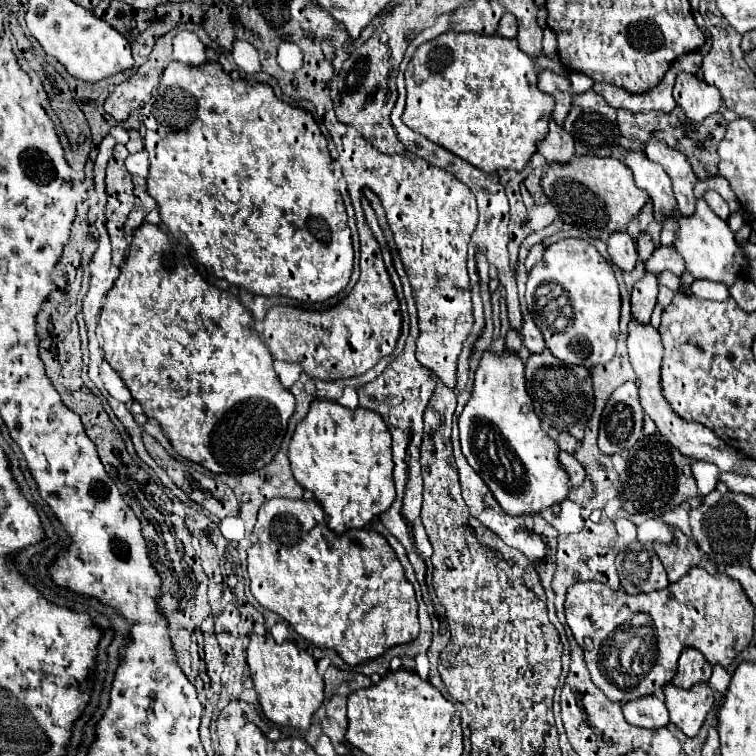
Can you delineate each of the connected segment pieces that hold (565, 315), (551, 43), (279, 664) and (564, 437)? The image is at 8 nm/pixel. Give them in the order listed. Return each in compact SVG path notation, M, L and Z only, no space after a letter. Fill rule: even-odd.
M562 239L544 251L544 257L528 273L526 285L528 311L534 315L534 323L544 335L546 347L566 363L594 367L612 359L618 341L618 319L620 319L620 291L612 271L612 265L596 251L590 241L584 239Z
M549 27L544 29L542 46L546 55L552 55L557 51L556 35Z
M250 633L246 653L248 653L246 661L264 715L276 725L308 729L312 723L312 715L324 701L324 681L316 673L314 657L310 657L306 651L300 651L292 641L276 643L268 633L266 635Z
M560 433L558 439L556 439L556 443L558 443L558 447L560 447L562 451L566 451L566 453L570 453L570 455L576 453L578 441L576 441L572 435L568 435L568 433Z

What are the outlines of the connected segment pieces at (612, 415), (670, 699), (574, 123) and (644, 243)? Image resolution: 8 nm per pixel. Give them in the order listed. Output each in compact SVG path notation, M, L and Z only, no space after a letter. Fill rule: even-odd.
M624 383L604 407L598 435L600 451L614 455L632 449L642 437L642 417L644 411L640 411L636 383Z
M698 683L690 689L680 689L674 685L664 687L666 707L670 711L670 721L678 725L688 737L694 737L710 707L714 705L714 691L708 683Z
M592 89L580 95L574 95L572 109L564 121L564 131L576 139L576 155L596 155L610 157L616 147L620 147L620 133L616 125L616 109L610 107L598 93Z
M642 233L640 239L638 239L638 255L640 255L640 259L646 261L652 255L652 251L654 251L654 243L650 241L650 237L646 233Z

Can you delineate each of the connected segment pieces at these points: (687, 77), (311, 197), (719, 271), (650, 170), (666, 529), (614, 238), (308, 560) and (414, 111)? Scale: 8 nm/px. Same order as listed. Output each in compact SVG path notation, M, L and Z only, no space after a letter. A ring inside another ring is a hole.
M686 71L678 73L676 77L674 99L684 109L684 113L696 123L704 121L708 115L720 111L722 107L720 91Z
M172 61L162 75L160 87L152 99L142 107L142 123L146 127L144 149L150 153L150 177L148 177L148 193L158 201L162 223L168 231L182 243L188 245L196 263L204 265L208 273L226 279L228 283L240 285L256 295L284 295L298 301L326 301L340 293L352 275L354 267L354 249L350 229L346 225L346 209L342 197L336 187L336 179L330 169L330 153L326 147L326 139L312 119L308 111L296 105L288 105L274 95L274 89L266 83L246 85L244 79L234 81L228 73L224 73L220 63L204 63L204 65L184 65Z
M698 199L694 215L680 217L676 239L674 239L674 249L682 255L686 263L686 271L692 273L694 279L708 279L708 281L724 283L730 289L738 279L746 279L748 275L748 259L738 247L734 233L730 231L728 223L722 221L706 205L704 199Z
M626 153L624 161L632 173L636 187L644 189L654 205L654 219L664 225L664 221L676 217L676 199L672 195L672 183L670 177L664 173L664 169L652 161L646 159L642 153Z
M646 519L638 525L638 541L654 547L656 543L672 543L674 539L674 527L660 521L660 519Z
M612 233L610 241L608 241L608 253L614 261L614 265L620 271L632 271L638 255L636 255L636 243L632 241L632 237L628 233Z
M274 497L260 507L254 533L258 541L248 549L252 595L264 609L286 619L294 631L310 643L334 649L348 665L354 667L380 657L394 645L416 639L420 627L414 587L406 579L394 549L380 533L372 529L350 529L344 535L336 535L326 525L324 511L316 499L292 501L284 497Z
M444 33L422 43L406 67L406 109L402 121L426 139L442 145L484 173L498 169L520 171L536 151L536 141L548 133L554 99L538 91L538 71L534 61L520 51L516 39L478 33Z

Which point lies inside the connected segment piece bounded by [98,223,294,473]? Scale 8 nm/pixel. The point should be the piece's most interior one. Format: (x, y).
(188, 352)

